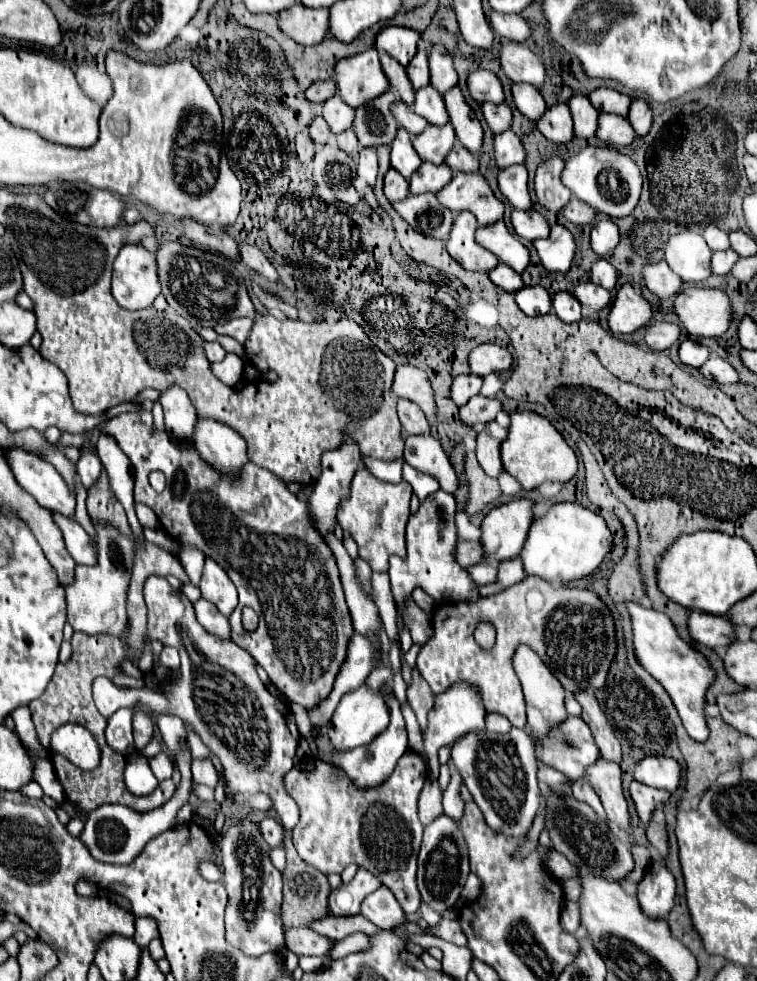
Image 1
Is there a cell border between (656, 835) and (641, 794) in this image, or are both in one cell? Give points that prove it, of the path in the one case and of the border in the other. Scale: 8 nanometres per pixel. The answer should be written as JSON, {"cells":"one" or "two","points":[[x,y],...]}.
{"cells":"two","points":[[645,826],[647,826],[647,824],[650,822],[652,813],[659,806],[664,807]]}

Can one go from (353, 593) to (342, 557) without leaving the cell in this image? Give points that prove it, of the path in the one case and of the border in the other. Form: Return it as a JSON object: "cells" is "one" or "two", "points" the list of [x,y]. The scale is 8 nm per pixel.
{"cells":"one","points":[[347,575]]}

